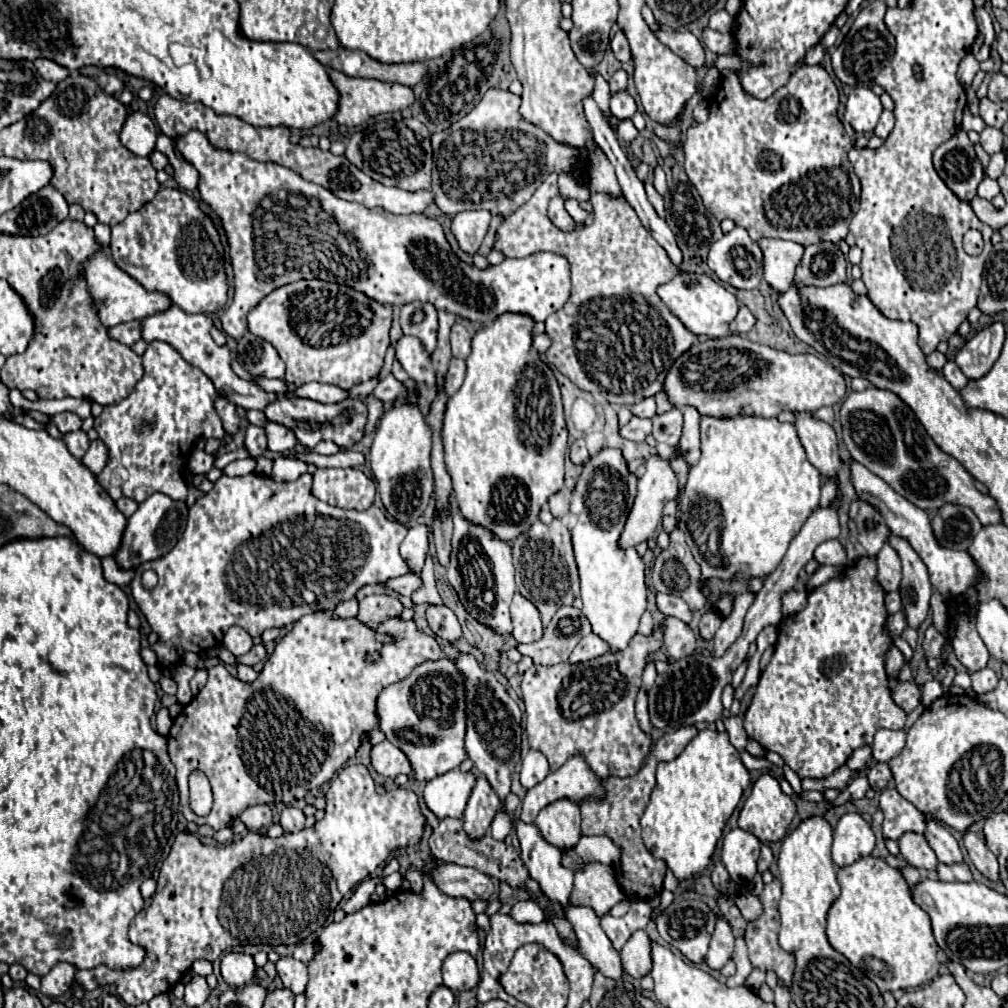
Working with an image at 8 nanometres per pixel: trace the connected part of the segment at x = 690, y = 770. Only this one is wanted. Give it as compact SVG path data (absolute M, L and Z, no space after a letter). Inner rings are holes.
M701 730L673 762L659 762L657 766L657 786L641 816L647 850L665 860L679 880L705 870L729 816L750 784L749 770L729 742L727 732Z

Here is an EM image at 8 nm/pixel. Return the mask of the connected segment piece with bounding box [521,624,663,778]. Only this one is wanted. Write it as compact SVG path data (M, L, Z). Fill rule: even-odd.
M657 624L649 636L635 634L627 650L607 652L581 664L533 664L527 668L521 680L521 692L527 714L525 732L531 750L545 754L551 770L557 770L567 758L581 752L589 758L591 768L599 778L625 778L637 774L651 748L651 736L641 732L633 704L641 688L641 672L645 662L661 646L663 624ZM589 670L593 676L587 674Z

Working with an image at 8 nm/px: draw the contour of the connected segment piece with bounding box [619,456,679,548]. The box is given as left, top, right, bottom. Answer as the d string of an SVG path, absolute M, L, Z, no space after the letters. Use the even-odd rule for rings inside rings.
M651 456L645 466L647 466L647 470L645 470L645 474L643 474L641 480L639 480L635 504L633 504L633 508L631 508L631 512L629 512L625 530L623 530L621 538L619 538L621 548L637 546L639 542L653 538L655 528L657 528L657 524L661 522L661 516L663 516L663 506L665 506L669 500L675 500L677 494L679 494L679 478L677 478L677 472L671 468L671 464L669 464L667 460L663 460L663 458L659 458L659 456Z

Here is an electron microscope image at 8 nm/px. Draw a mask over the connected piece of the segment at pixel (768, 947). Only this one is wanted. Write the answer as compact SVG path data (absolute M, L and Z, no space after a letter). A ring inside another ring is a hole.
M775 878L771 884L765 884L763 892L759 894L759 900L763 904L763 912L757 920L747 922L747 950L749 950L749 960L753 964L753 968L759 968L763 972L775 972L779 982L791 990L791 982L793 982L793 972L795 972L795 956L787 950L783 950L777 942L777 932L779 932L779 912L777 912L777 900L781 898L781 884Z

